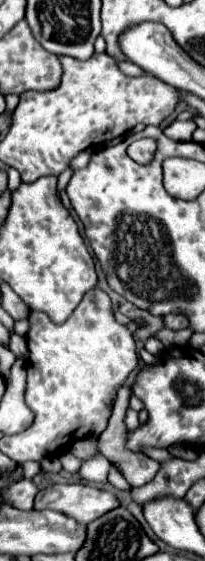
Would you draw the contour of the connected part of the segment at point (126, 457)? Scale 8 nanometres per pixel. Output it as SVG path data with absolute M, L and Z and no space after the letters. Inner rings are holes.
M121 388L117 396L117 404L113 408L113 414L109 418L107 430L97 438L101 454L123 474L123 478L129 482L131 488L145 486L151 482L159 470L159 462L147 458L145 454L127 450L127 438L129 430L125 428L125 412L129 406L129 388Z

